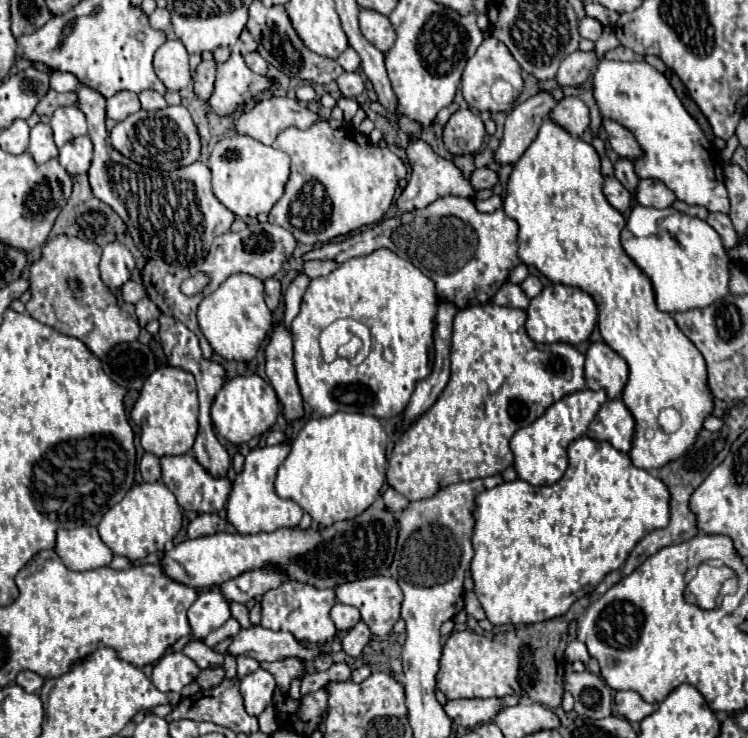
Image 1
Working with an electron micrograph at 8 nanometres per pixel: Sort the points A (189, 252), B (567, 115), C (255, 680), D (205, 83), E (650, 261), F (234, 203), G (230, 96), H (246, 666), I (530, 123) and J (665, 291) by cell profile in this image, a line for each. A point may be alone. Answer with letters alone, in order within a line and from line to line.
A
B
C
D
E J
F
G
H
I

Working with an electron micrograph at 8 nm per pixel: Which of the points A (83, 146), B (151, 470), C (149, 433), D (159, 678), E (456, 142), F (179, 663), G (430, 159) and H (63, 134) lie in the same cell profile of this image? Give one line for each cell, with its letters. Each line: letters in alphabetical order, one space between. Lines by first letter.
A
B
C
D F
E
G
H

